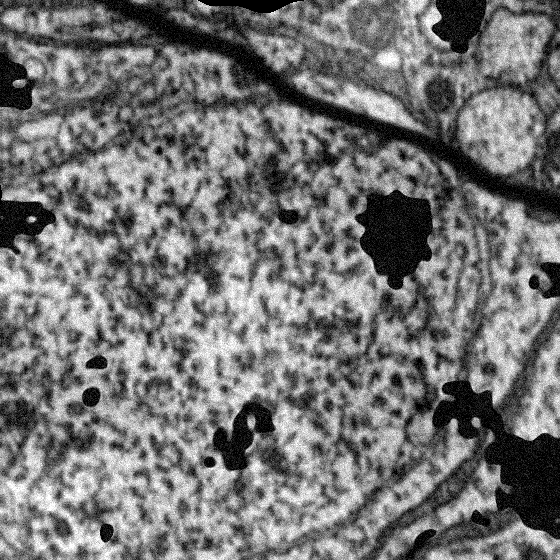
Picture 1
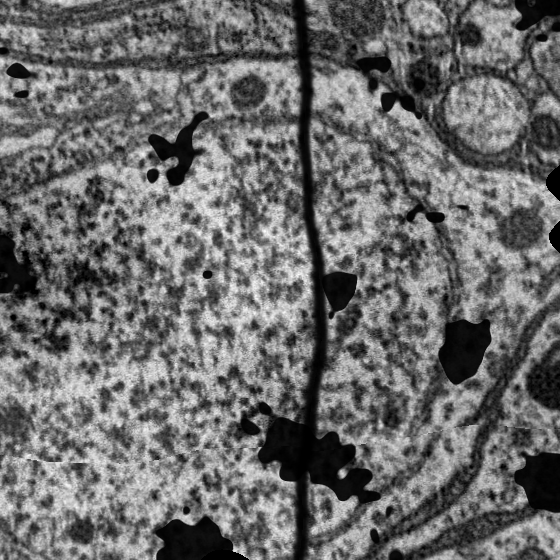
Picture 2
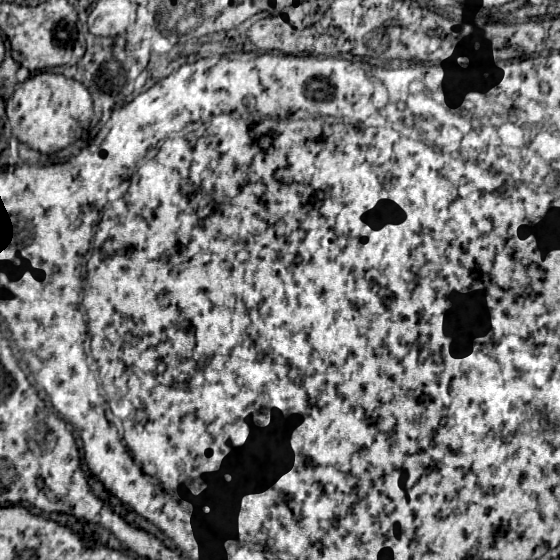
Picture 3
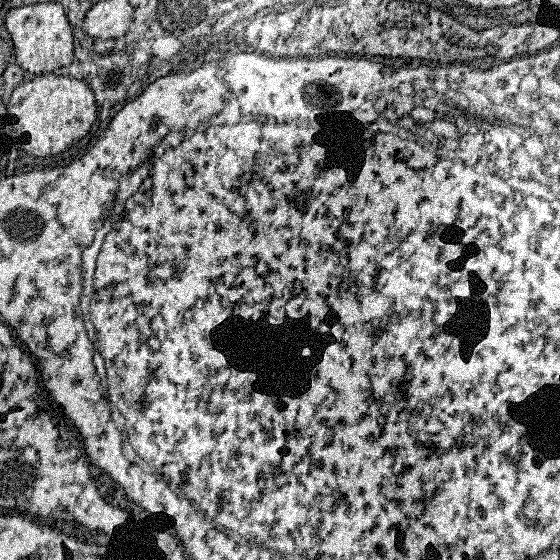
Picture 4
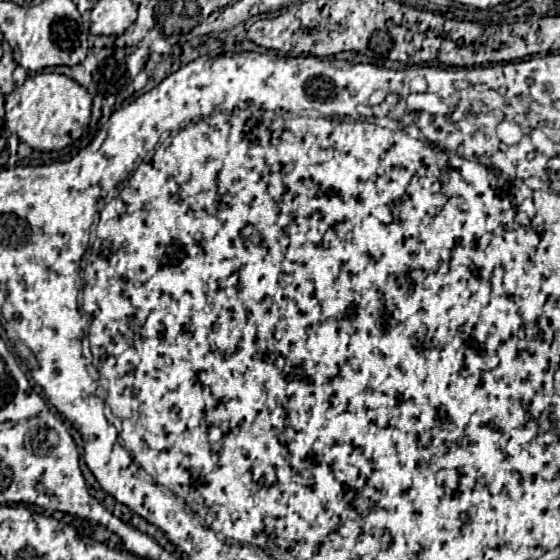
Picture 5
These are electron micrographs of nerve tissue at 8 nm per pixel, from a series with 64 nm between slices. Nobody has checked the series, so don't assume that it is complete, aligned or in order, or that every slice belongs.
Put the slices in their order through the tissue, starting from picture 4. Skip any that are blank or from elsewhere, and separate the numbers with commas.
4, 1, 2, 3, 5

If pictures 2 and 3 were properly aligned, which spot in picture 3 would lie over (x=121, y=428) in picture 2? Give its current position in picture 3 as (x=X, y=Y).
(x=438, y=427)

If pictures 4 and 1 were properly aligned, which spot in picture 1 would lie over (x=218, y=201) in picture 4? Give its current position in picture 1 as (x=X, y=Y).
(x=351, y=181)

